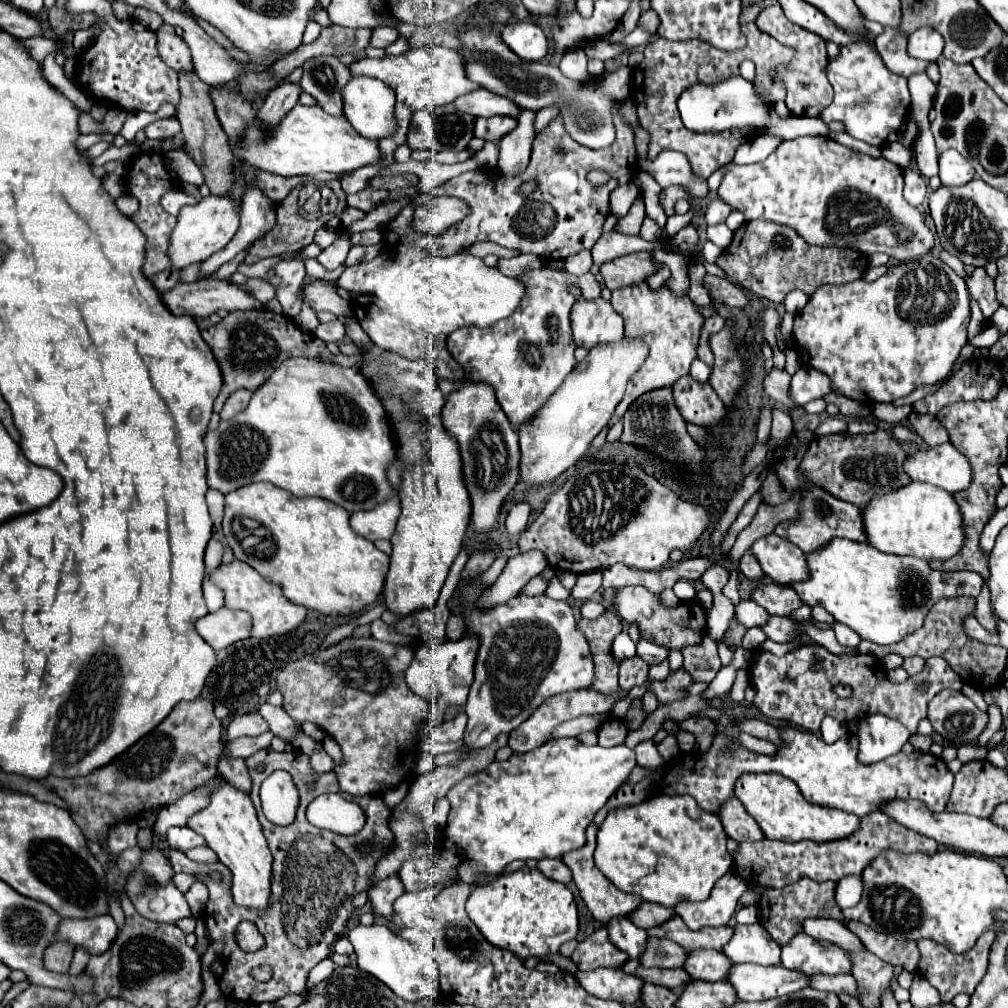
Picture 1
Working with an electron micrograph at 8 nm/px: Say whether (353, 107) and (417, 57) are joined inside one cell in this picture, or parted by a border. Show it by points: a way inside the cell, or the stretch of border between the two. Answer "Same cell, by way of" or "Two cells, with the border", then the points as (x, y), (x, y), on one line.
Two cells, with the border (353, 75), (381, 80), (393, 90), (395, 94), (395, 113), (399, 122), (399, 129), (397, 129), (394, 136)

